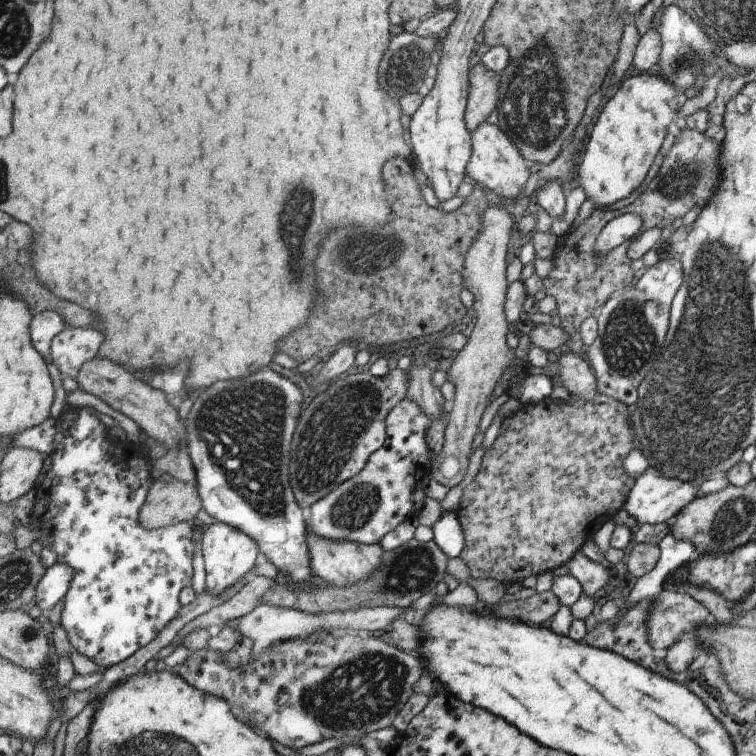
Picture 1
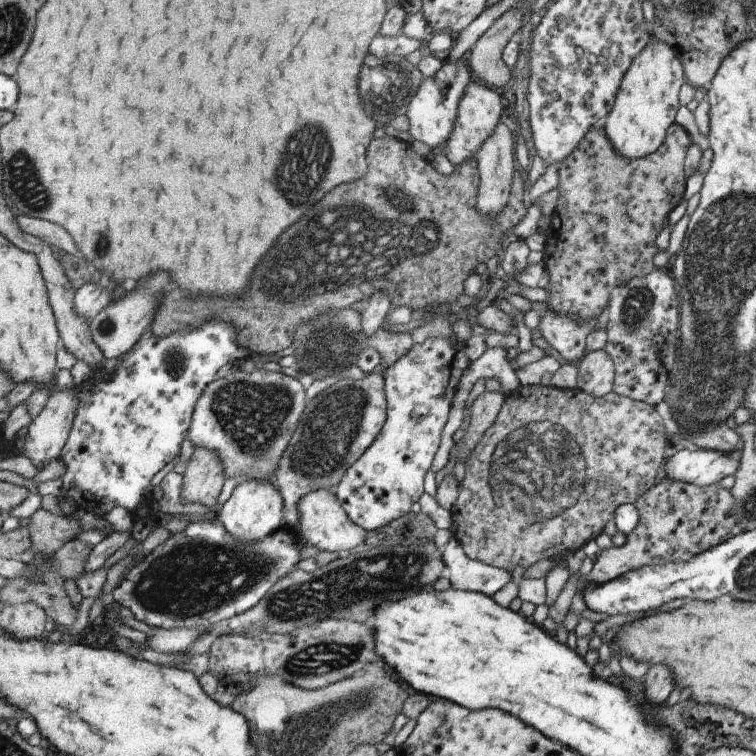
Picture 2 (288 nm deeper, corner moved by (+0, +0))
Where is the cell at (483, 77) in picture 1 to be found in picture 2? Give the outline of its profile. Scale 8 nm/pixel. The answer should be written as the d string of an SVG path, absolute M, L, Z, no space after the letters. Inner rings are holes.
M511 8L503 12L473 44L467 54L467 68L475 80L489 86L491 90L499 90L507 84L511 76L511 68L503 62L501 54L509 38L521 28L525 22L525 10Z

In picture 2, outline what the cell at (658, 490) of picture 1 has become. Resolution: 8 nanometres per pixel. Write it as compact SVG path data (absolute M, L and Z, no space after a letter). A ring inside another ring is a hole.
M743 442L737 444L737 448L731 452L681 450L665 460L665 464L661 466L661 476L683 484L695 484L699 488L719 484L721 478L737 472L741 464L741 454Z

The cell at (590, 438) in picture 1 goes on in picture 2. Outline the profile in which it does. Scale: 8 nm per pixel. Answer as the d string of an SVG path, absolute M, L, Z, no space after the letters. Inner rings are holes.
M519 386L515 392L505 396L505 402L499 408L499 414L493 422L493 426L489 426L481 438L481 442L471 450L471 456L465 460L465 476L457 488L457 500L455 506L449 510L451 512L451 532L453 538L459 540L463 552L467 558L483 562L487 566L499 568L499 570L513 570L515 566L523 566L529 568L531 564L535 564L537 560L549 558L553 560L555 556L565 558L567 554L581 550L589 540L595 540L601 532L603 526L615 518L615 510L623 504L635 504L637 498L641 498L641 494L645 494L649 488L653 488L659 478L661 478L661 466L665 464L667 458L675 456L675 452L667 452L671 448L669 446L669 434L671 428L665 420L659 418L659 414L655 412L653 406L649 406L647 402L637 402L625 396L615 394L613 390L601 398L595 398L587 392L581 390L559 390L559 388L547 388L547 386Z

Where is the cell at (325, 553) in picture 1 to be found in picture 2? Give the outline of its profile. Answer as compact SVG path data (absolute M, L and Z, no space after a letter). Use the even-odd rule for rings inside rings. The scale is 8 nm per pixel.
M317 490L313 494L307 494L301 500L299 510L301 510L299 532L303 538L307 538L309 546L317 546L323 552L339 552L339 554L353 550L357 546L363 546L367 532L357 522L353 522L353 518L345 510L345 506L339 500L339 496L335 494L335 490Z

